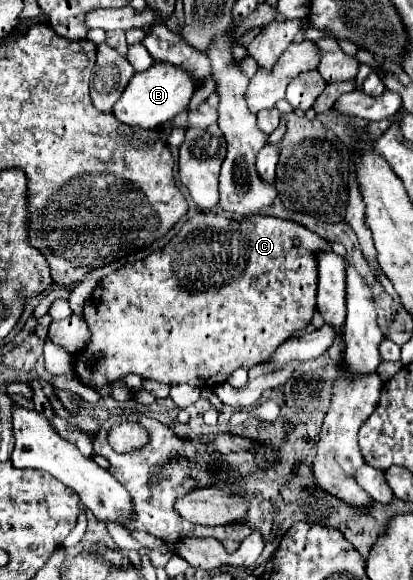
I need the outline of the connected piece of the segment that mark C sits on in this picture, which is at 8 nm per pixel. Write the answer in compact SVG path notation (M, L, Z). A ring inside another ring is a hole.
M198 213L198 215L190 217L182 225L180 233L164 249L152 251L148 257L144 257L140 261L122 265L120 269L112 271L98 283L98 287L94 289L94 293L90 295L90 299L86 301L86 307L84 307L84 319L90 325L92 343L90 343L90 349L86 349L86 353L80 353L76 357L76 363L74 363L76 375L80 377L80 381L84 385L90 385L90 387L114 383L118 379L124 379L128 373L136 373L142 379L152 379L152 381L166 383L166 385L188 383L192 387L214 387L214 385L224 383L232 375L232 371L236 371L238 367L248 371L248 369L268 361L272 357L272 353L276 351L276 347L280 347L288 337L292 337L292 333L308 327L312 321L312 315L316 311L316 287L318 287L316 251L332 251L332 247L326 239L322 239L314 231L308 231L304 225L294 223L294 221L268 217L268 215L246 217L242 221L226 219L226 217L220 217L214 213ZM294 237L300 237L300 241L302 241L300 247L292 247Z

